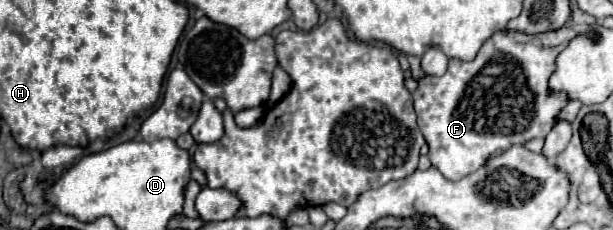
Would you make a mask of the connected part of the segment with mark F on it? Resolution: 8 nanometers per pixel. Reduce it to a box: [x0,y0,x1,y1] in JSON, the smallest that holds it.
[413,27,577,181]

